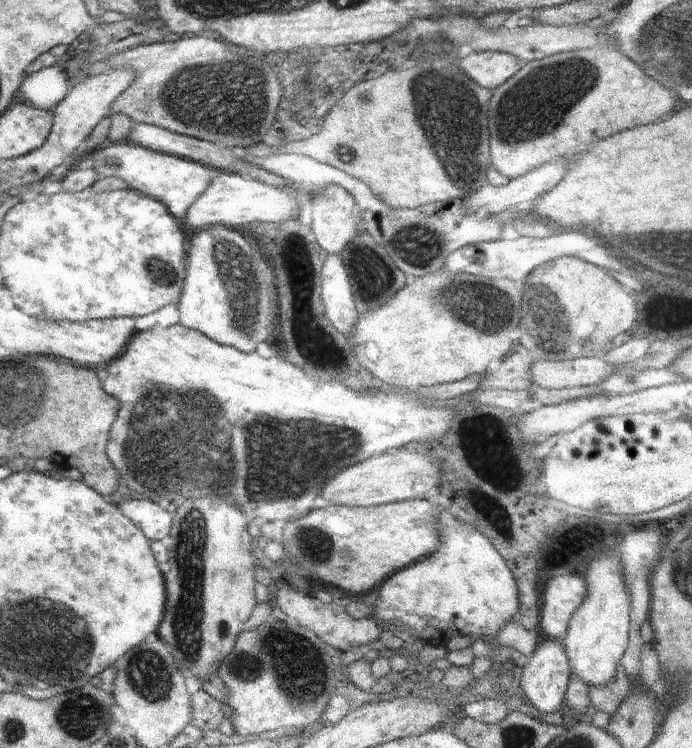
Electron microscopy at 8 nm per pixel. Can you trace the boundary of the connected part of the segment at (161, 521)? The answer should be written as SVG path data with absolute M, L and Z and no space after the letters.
M148 499L123 500L119 509L148 537L150 542L162 540L167 542L171 529L170 513L158 503Z

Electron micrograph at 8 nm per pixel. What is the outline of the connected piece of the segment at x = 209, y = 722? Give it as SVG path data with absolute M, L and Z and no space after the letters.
M204 689L191 694L191 722L202 731L219 729L222 704Z

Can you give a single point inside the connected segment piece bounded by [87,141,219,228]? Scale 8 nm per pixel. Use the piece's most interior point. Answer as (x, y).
(176, 182)

